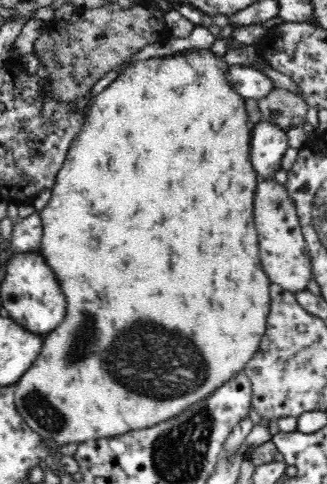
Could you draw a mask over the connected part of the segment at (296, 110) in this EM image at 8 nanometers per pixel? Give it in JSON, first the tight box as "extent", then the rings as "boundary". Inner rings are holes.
{"extent":[258,88,310,129],"boundary":[[[281,88],[273,89],[270,95],[258,100],[258,107],[265,121],[282,129],[303,127],[310,108],[301,97]]]}

